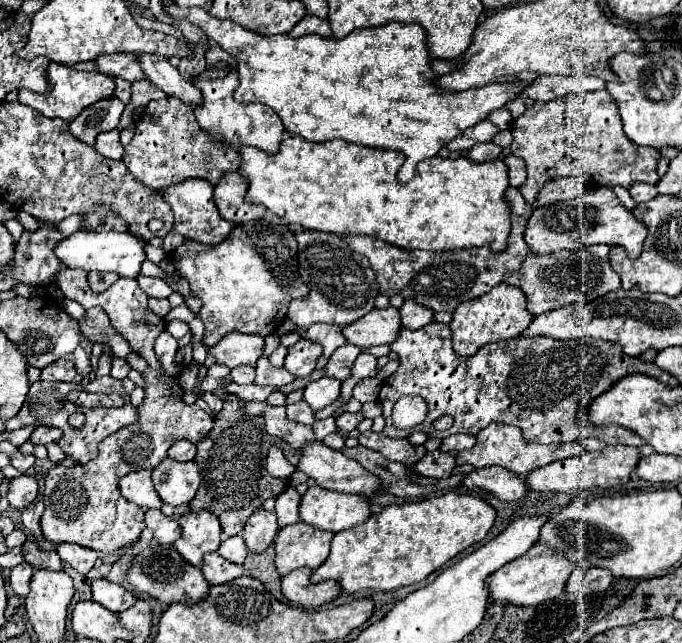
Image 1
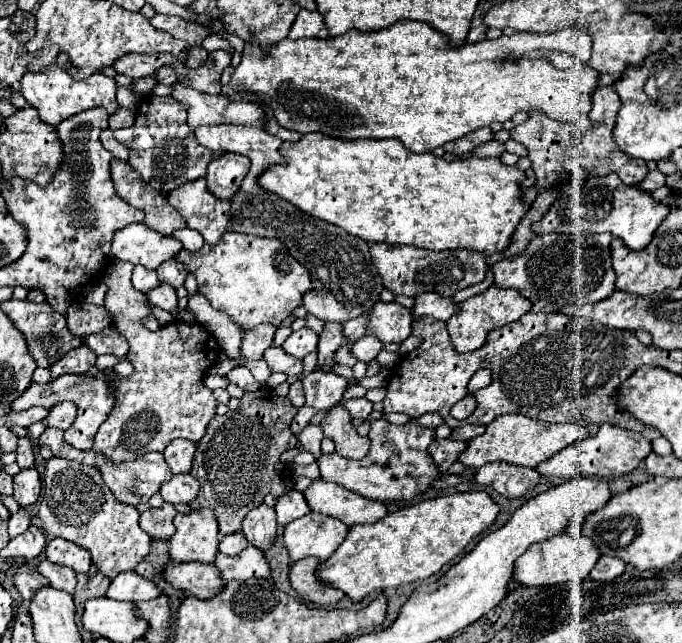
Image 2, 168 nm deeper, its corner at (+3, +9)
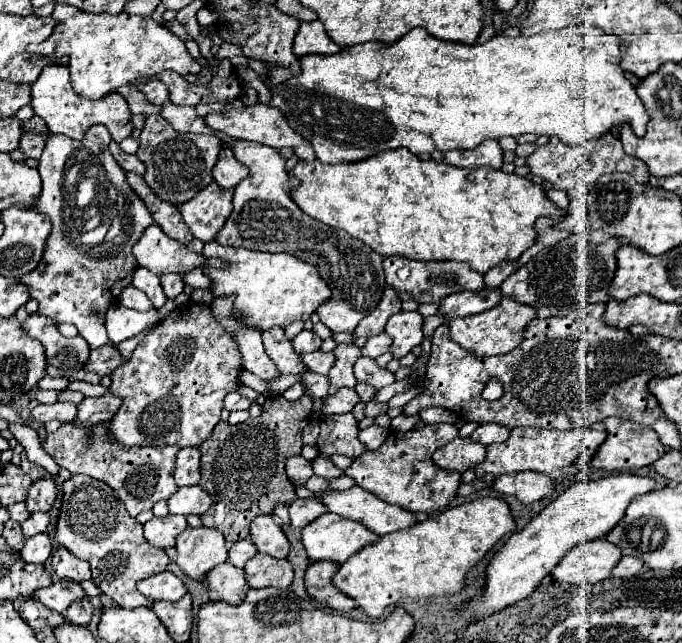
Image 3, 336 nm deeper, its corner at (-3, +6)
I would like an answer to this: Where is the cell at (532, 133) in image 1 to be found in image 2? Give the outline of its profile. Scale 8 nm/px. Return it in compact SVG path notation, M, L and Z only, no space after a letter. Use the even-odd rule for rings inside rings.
M604 86L596 88L592 94L592 112L590 112L592 126L586 132L576 130L576 126L570 122L558 122L540 110L532 110L526 122L514 126L510 130L510 138L522 142L528 148L532 170L540 172L540 184L534 182L534 186L546 188L562 184L562 172L582 172L586 176L618 174L618 178L628 186L636 186L638 182L642 182L644 176L648 174L646 162L626 156L614 142L614 126L618 110L620 110L620 96L612 86Z

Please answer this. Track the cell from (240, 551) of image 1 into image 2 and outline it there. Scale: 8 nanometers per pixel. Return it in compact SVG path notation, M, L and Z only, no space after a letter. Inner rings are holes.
M234 532L234 534L226 534L220 540L220 552L228 554L228 556L236 556L238 552L242 552L248 546L248 540L244 538L242 532Z

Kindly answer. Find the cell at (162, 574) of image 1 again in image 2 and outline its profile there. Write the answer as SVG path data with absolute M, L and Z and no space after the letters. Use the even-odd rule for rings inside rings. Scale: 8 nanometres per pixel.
M172 560L162 568L160 576L174 588L180 588L182 592L200 600L216 596L224 586L224 582L220 580L220 572L214 568L214 564L180 564Z

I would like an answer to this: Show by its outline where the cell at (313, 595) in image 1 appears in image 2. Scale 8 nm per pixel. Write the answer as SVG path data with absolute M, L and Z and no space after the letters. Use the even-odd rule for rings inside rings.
M306 558L300 562L294 562L290 566L290 584L300 594L300 598L314 602L314 604L334 604L344 594L338 588L330 588L328 584L322 584L316 578L316 568L320 560Z

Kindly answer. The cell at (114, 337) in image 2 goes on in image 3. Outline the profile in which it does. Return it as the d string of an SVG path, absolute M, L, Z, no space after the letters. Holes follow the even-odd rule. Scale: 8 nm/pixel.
M92 127L92 131L88 131L88 135L82 141L68 139L64 135L48 137L46 147L40 157L40 165L38 165L38 171L42 177L42 193L40 193L40 199L36 201L36 209L52 219L52 235L48 237L48 251L44 253L40 267L20 277L20 281L28 285L30 297L38 301L38 313L44 317L50 317L56 323L76 325L80 337L88 341L90 349L98 349L110 343L106 335L106 327L104 327L104 315L108 307L120 297L120 293L132 283L134 271L138 269L132 247L140 241L146 227L154 223L144 201L130 189L126 181L126 173L110 155L108 143L110 143L110 135L106 127ZM80 177L92 179L94 189L98 189L94 193L94 199L86 207L76 205Z

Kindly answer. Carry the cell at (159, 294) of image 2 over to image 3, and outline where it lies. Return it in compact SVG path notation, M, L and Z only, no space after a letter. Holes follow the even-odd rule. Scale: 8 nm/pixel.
M166 273L166 275L160 275L160 279L162 279L162 287L164 287L164 293L168 299L174 299L176 295L182 293L184 279L180 273Z

